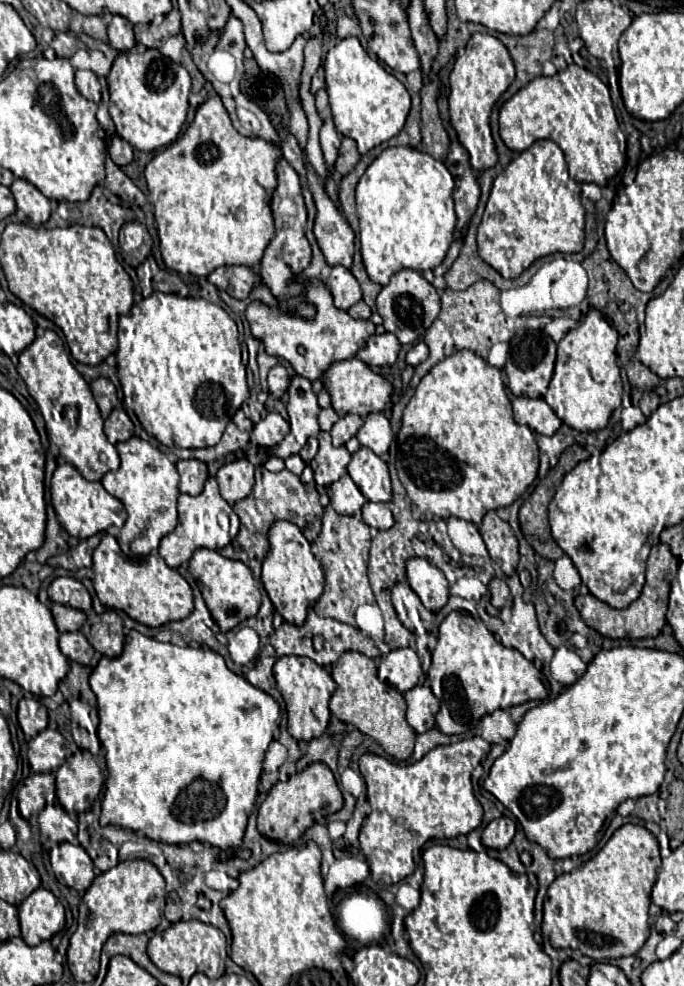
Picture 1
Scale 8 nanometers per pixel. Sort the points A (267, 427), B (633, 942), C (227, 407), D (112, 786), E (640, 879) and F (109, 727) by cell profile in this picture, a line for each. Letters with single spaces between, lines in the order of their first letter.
A
B E
C
D F

